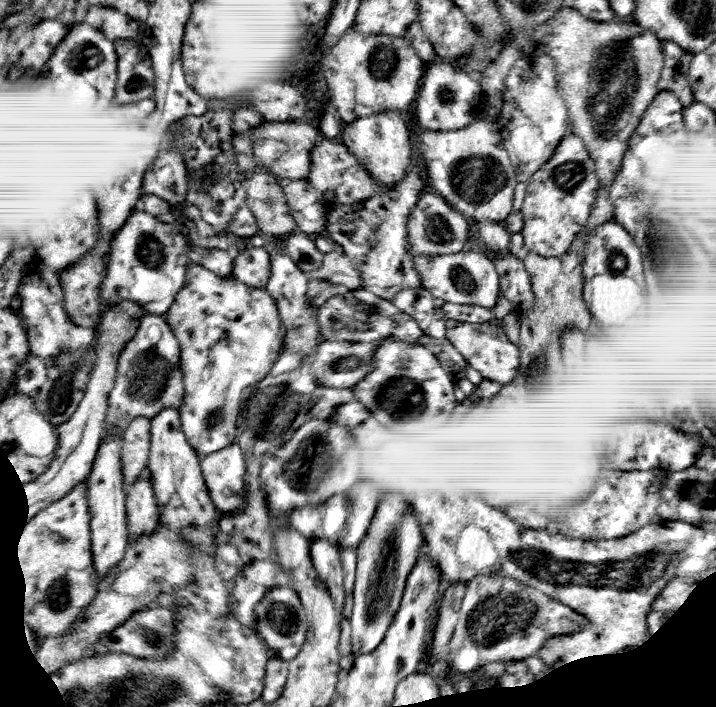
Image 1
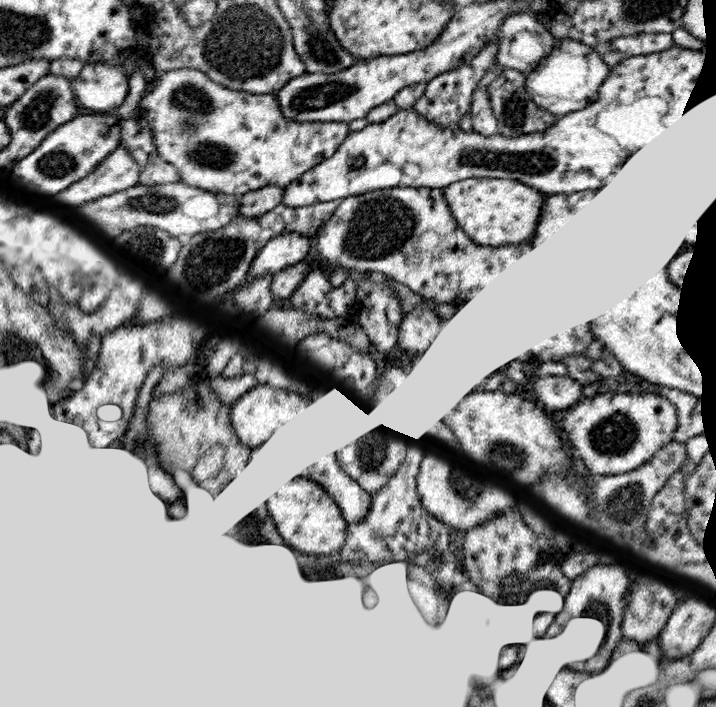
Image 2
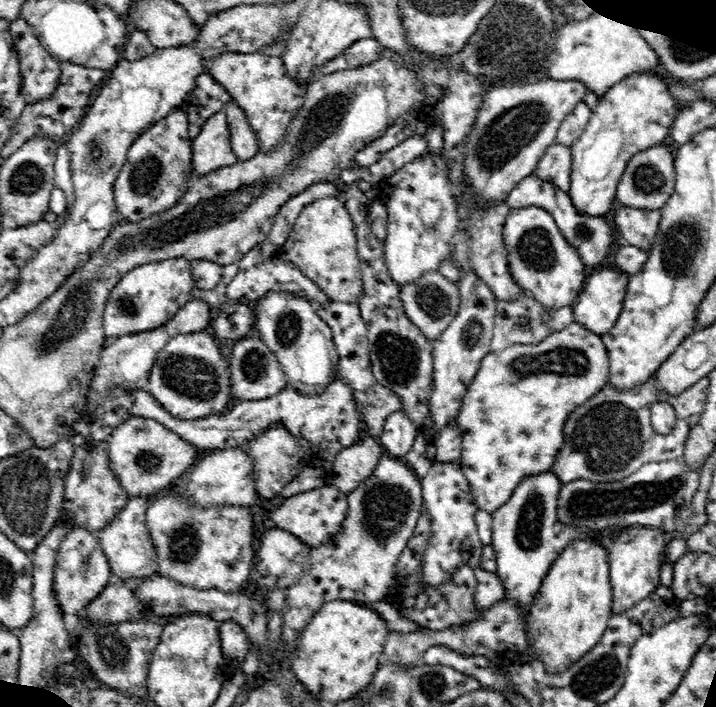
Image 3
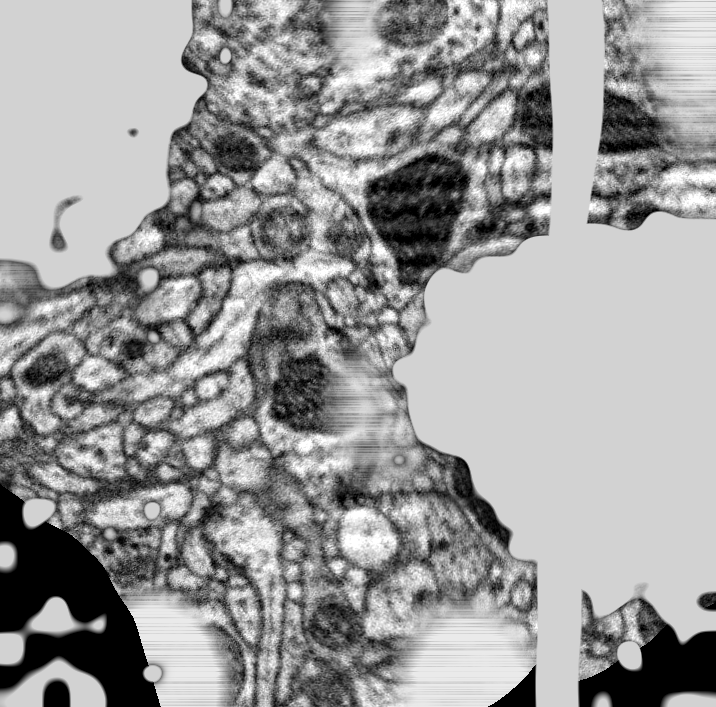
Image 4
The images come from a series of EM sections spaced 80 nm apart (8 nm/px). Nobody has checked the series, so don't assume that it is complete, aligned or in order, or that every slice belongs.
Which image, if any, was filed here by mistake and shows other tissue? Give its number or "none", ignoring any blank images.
4

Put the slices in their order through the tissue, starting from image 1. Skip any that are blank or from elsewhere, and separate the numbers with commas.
1, 3, 2

